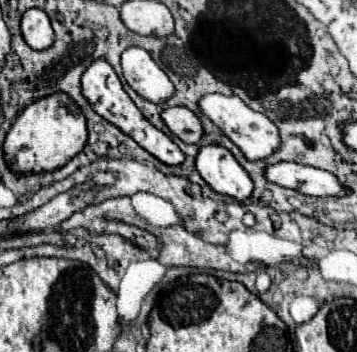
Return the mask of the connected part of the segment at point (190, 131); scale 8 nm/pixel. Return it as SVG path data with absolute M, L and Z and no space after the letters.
M167 107L161 113L161 119L167 125L167 129L185 143L197 143L203 135L201 121L187 107Z

